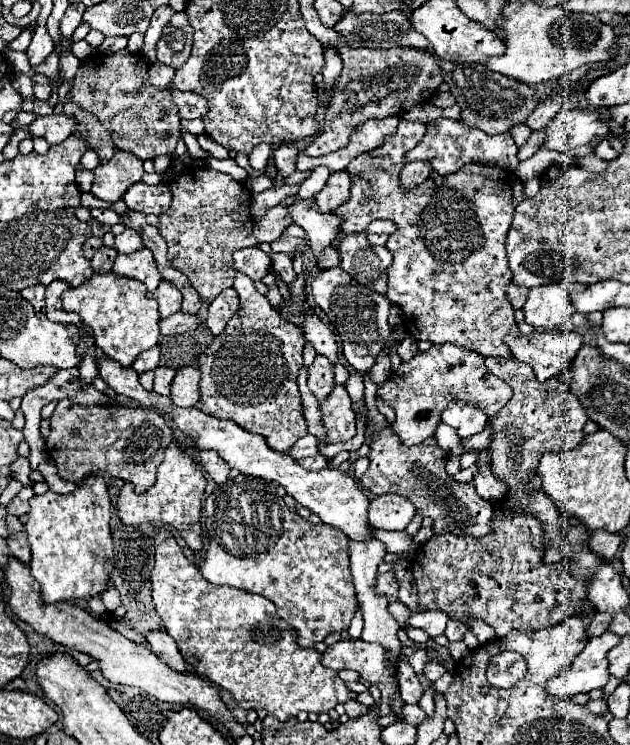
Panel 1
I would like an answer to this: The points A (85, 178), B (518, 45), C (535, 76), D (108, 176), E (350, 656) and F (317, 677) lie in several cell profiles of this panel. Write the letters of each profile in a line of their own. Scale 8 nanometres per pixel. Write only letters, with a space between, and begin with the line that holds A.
A
B C
D
E
F

